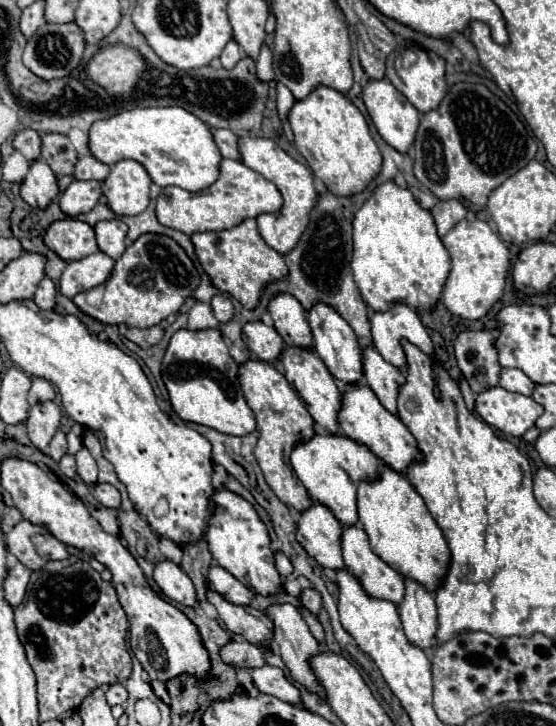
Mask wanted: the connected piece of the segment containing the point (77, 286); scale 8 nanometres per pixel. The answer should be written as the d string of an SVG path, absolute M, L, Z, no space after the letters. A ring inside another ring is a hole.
M95 252L83 260L69 262L59 280L59 292L67 298L73 298L79 292L95 288L109 278L113 266L115 260L103 252Z

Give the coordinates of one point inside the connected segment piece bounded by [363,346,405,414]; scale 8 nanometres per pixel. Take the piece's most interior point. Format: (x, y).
(384, 379)

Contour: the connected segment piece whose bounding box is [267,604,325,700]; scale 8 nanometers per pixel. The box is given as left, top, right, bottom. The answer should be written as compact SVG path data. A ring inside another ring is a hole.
M275 604L275 606L269 606L267 608L267 614L273 618L275 622L275 642L279 644L279 654L285 662L285 666L289 668L291 672L291 678L297 680L301 686L305 686L311 694L317 694L321 700L325 700L325 690L323 686L319 684L315 672L311 670L311 658L317 656L321 650L319 650L319 642L315 640L315 636L311 634L307 622L303 620L301 612L291 606L291 604Z

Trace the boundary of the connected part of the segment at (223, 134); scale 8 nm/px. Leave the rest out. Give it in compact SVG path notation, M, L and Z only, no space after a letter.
M211 130L213 138L215 138L215 144L217 148L221 150L221 156L223 158L233 158L233 160L239 160L239 150L237 150L237 134L231 132L231 130Z

